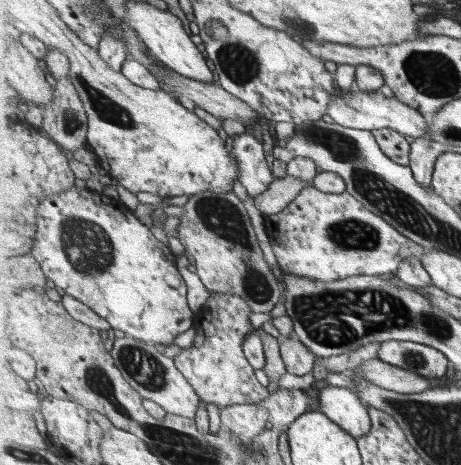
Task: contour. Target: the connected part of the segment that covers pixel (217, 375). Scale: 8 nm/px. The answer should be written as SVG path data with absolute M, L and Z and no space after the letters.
M211 292L205 306L198 312L195 326L199 332L195 343L190 348L174 348L171 352L176 368L190 381L199 397L207 403L213 403L221 410L224 407L243 404L259 404L270 396L268 388L262 386L256 378L255 368L246 358L243 344L248 333L254 331L250 324L250 312L252 307L237 294L226 294L225 292Z

